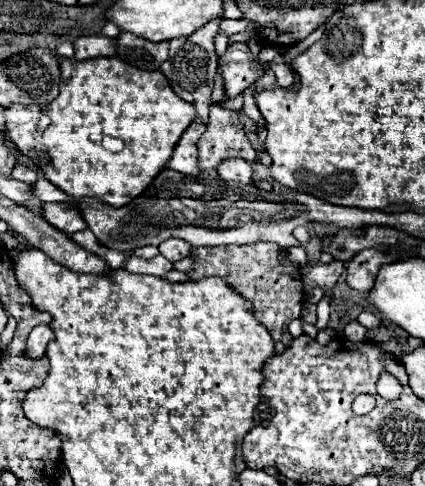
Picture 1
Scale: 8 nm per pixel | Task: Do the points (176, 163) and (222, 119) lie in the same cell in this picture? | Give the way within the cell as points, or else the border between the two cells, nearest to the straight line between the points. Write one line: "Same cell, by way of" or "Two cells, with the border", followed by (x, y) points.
Two cells, with the border (200, 172), (197, 164), (198, 141), (201, 139), (201, 136), (206, 132), (207, 123)

